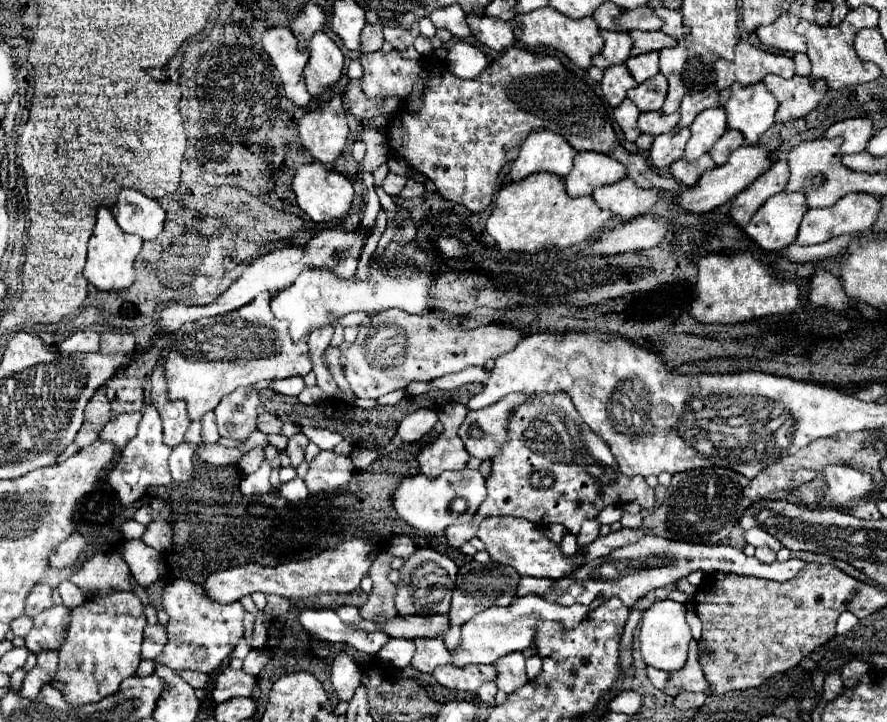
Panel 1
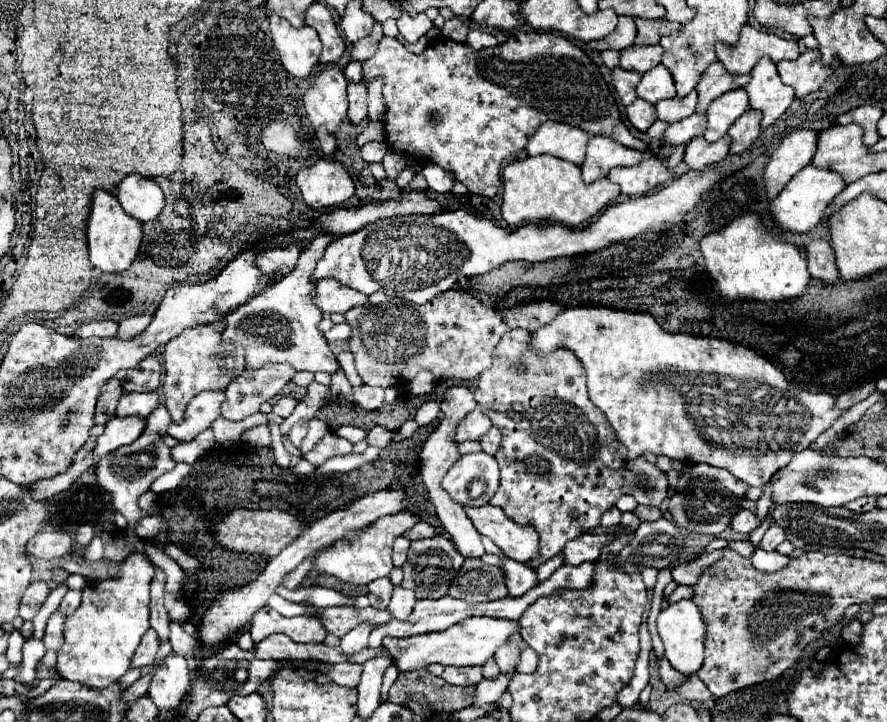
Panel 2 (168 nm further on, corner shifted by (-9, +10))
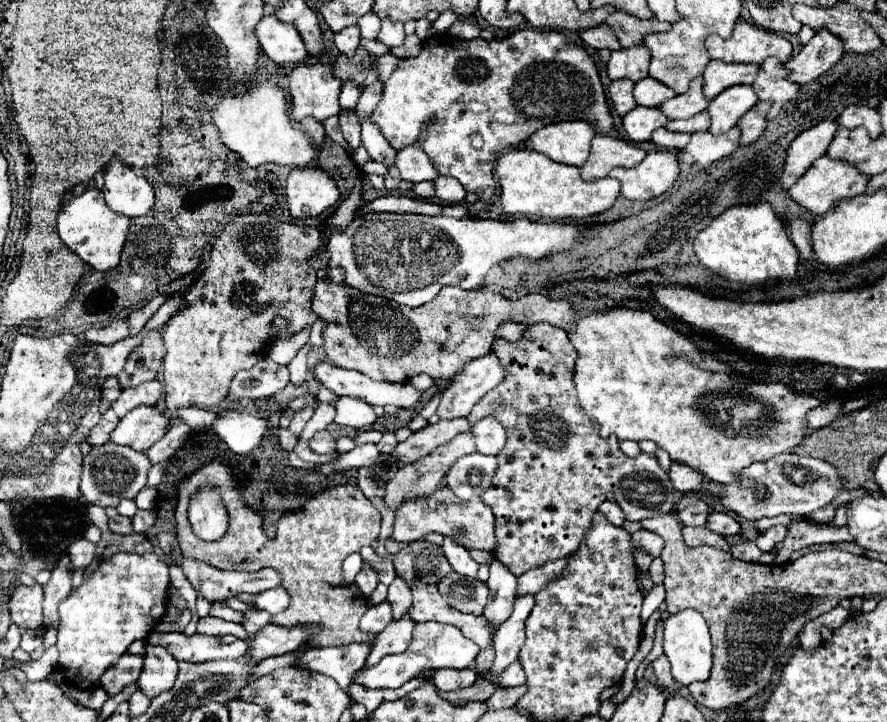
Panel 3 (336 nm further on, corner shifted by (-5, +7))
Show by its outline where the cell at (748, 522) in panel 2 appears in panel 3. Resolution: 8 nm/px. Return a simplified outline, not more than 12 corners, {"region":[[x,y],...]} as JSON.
{"region":[[711,512],[705,524],[725,538],[741,530],[725,512]]}

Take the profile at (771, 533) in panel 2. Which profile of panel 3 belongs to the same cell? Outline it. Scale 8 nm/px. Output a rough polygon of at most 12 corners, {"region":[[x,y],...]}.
{"region":[[773,526],[755,540],[763,552],[783,542],[787,526]]}

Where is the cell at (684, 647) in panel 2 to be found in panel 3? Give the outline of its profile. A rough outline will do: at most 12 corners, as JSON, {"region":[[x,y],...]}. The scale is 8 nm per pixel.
{"region":[[697,610],[665,622],[673,678],[689,686],[711,672],[711,636]]}

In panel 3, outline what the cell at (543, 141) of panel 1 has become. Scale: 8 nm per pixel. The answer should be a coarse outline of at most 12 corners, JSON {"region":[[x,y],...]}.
{"region":[[557,122],[531,136],[531,148],[555,162],[583,166],[595,130]]}

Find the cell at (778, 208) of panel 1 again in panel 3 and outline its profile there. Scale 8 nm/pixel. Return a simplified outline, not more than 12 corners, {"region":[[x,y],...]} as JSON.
{"region":[[821,156],[789,196],[813,216],[863,194],[871,176]]}

